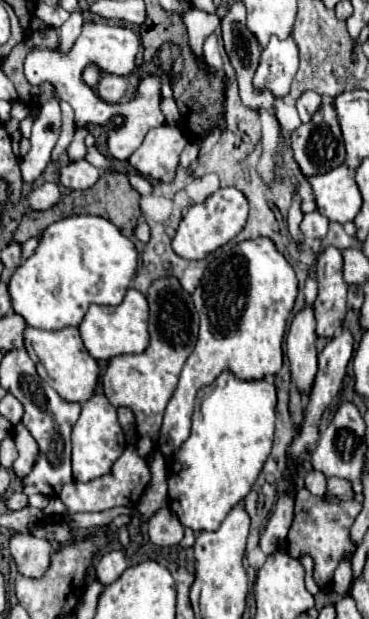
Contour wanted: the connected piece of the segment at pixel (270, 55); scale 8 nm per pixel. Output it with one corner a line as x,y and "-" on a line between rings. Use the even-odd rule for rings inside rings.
270,38
262,50
258,70
254,74
254,92
270,90
276,98
284,98
290,92
290,84
298,70
298,48
294,38
278,40

